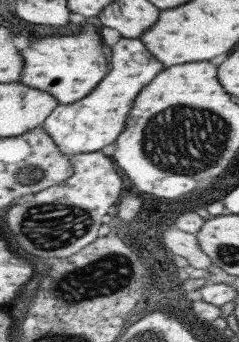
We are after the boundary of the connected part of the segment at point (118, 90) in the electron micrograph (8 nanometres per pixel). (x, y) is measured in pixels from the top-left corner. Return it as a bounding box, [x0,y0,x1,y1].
[42,39,162,157]

